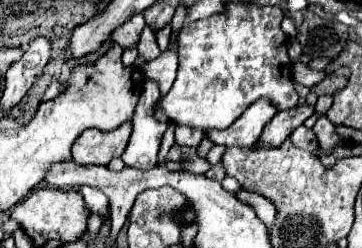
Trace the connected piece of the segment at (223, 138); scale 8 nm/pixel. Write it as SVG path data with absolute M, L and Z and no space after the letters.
M255 101L245 109L245 113L229 125L229 129L209 129L207 135L215 145L225 145L225 147L249 147L255 145L255 141L261 137L265 125L277 115L277 107L273 101Z

